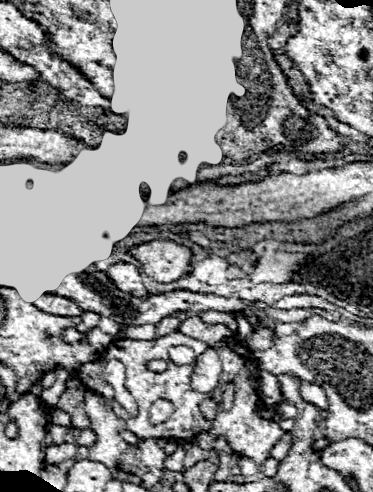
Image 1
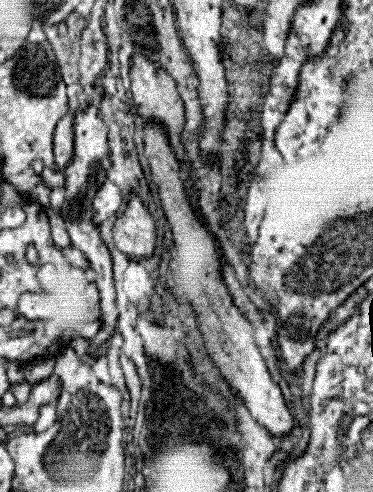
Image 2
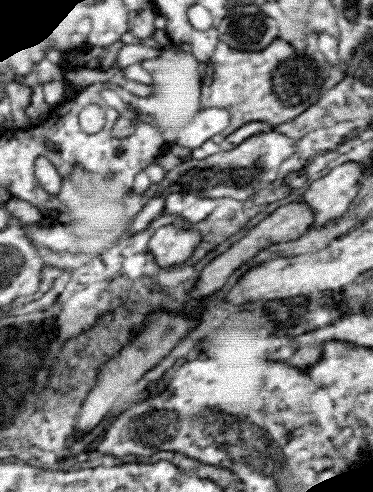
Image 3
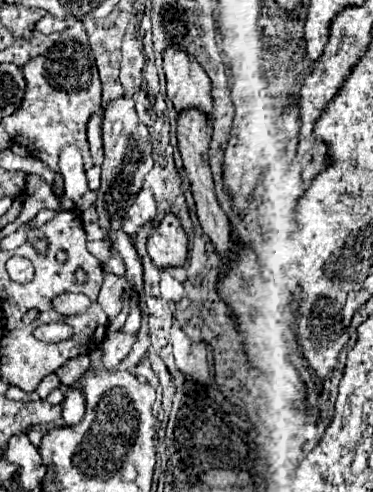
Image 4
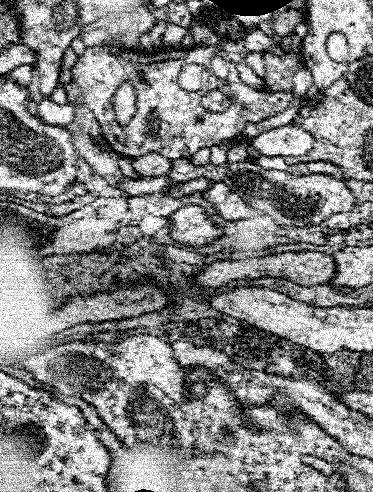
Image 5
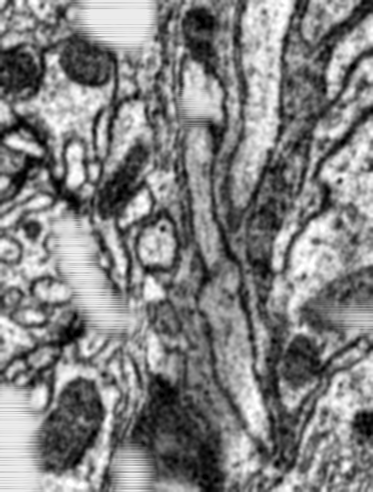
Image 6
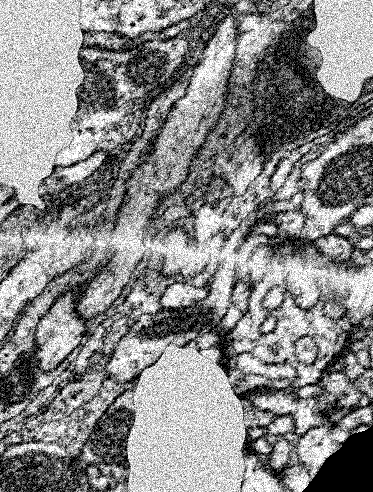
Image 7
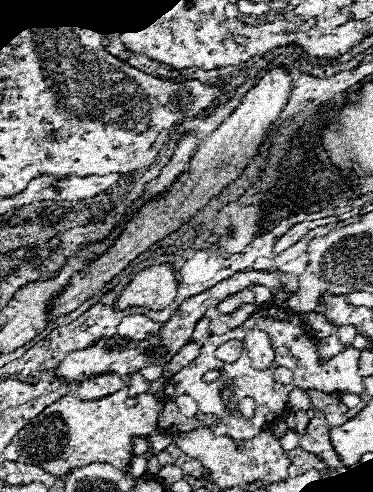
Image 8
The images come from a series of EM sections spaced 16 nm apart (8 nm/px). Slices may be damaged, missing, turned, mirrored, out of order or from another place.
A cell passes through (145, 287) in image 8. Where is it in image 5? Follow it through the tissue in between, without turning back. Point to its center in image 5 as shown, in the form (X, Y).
(190, 226)

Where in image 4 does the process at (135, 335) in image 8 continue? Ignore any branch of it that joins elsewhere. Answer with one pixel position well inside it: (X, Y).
(143, 210)

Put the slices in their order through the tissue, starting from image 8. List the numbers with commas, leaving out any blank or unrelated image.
8, 2, 1, 7, 6, 4, 3, 5

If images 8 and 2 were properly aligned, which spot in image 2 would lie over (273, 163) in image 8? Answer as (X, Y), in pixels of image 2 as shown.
(205, 388)

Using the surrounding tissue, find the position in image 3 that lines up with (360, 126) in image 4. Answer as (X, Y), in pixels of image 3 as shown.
(348, 380)

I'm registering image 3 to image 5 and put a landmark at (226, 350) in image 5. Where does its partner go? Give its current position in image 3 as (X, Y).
(262, 334)

